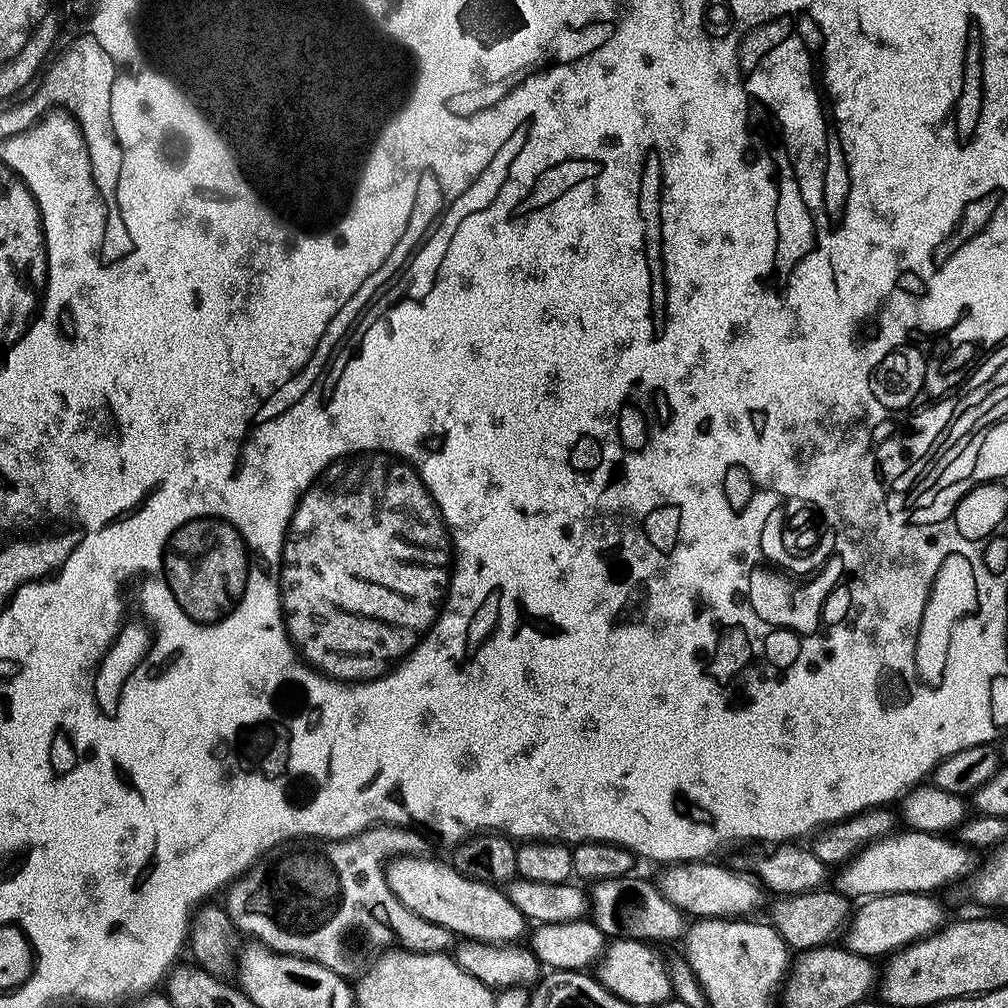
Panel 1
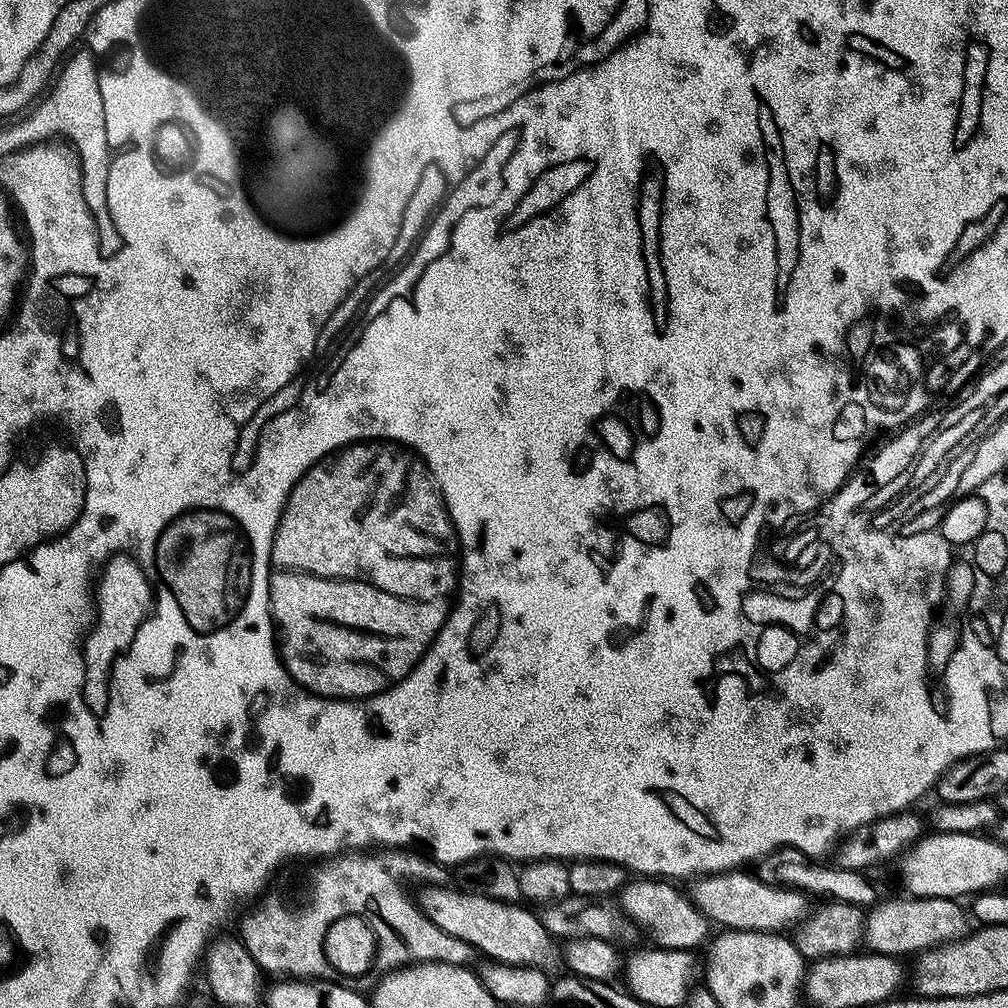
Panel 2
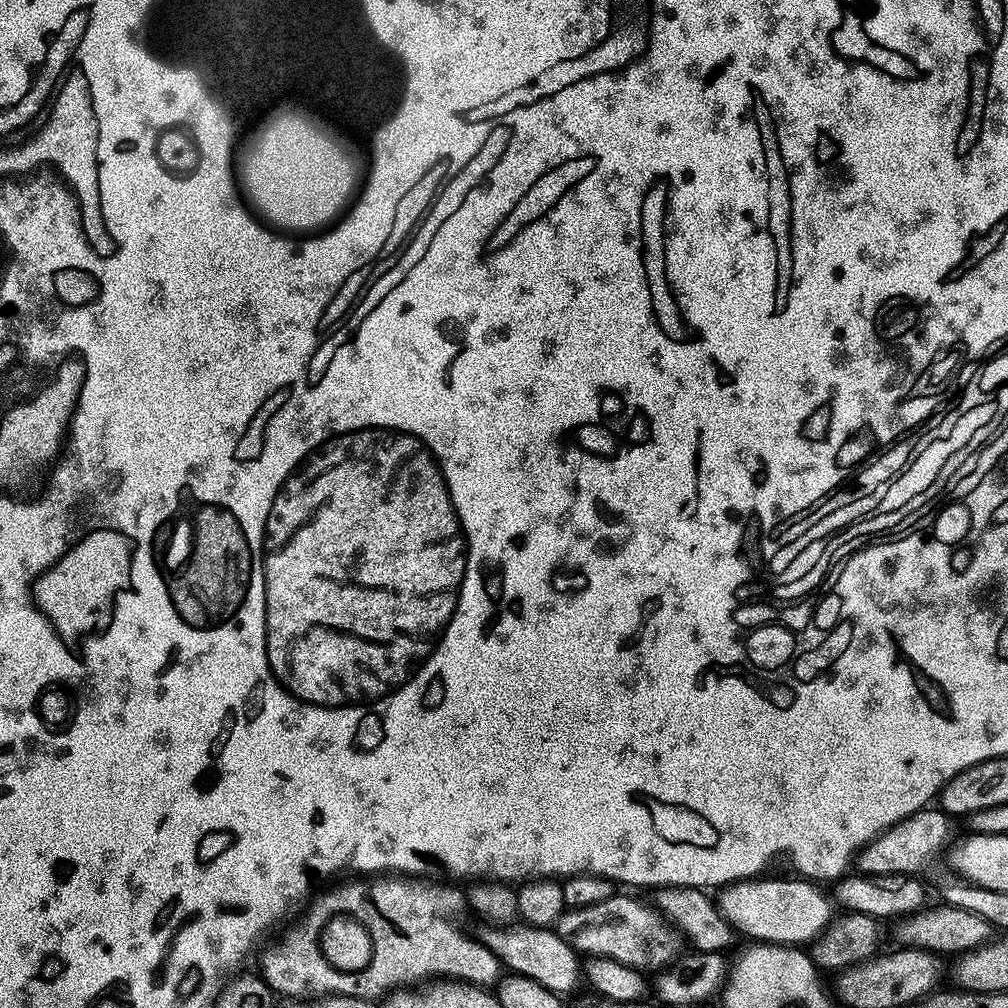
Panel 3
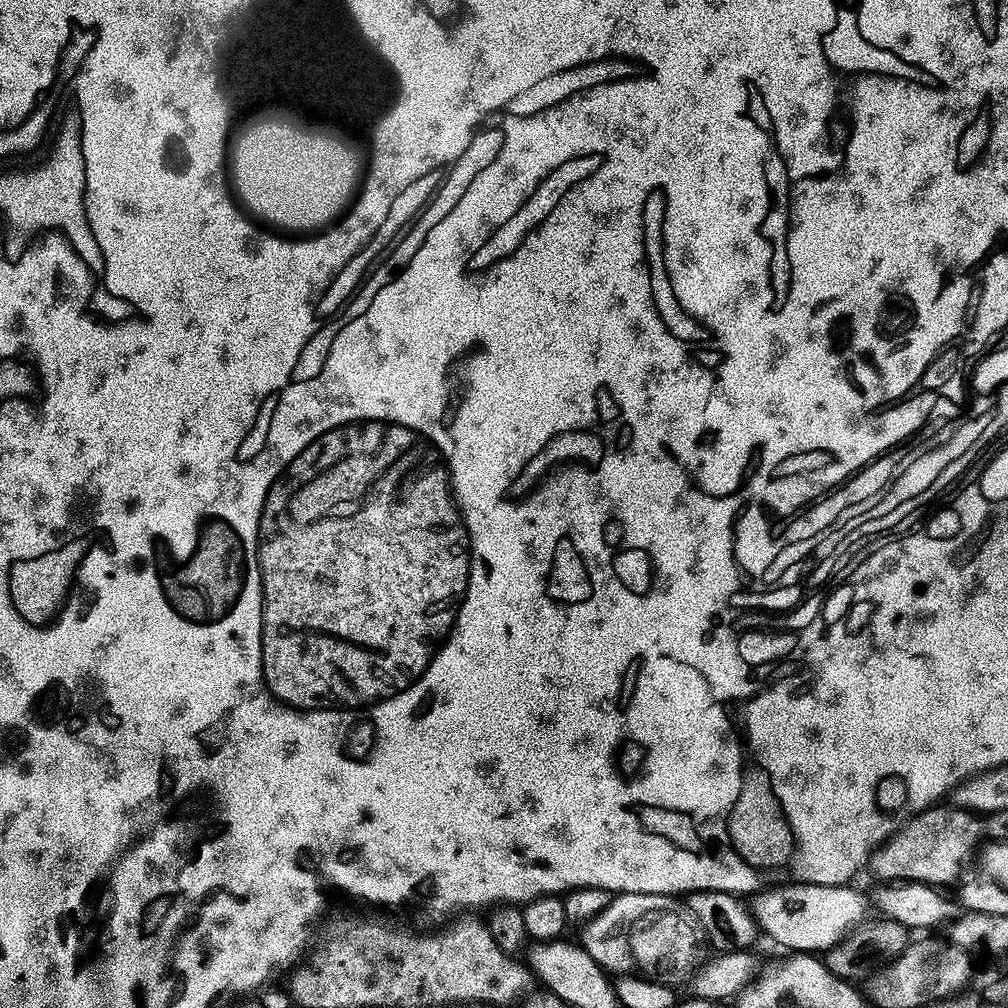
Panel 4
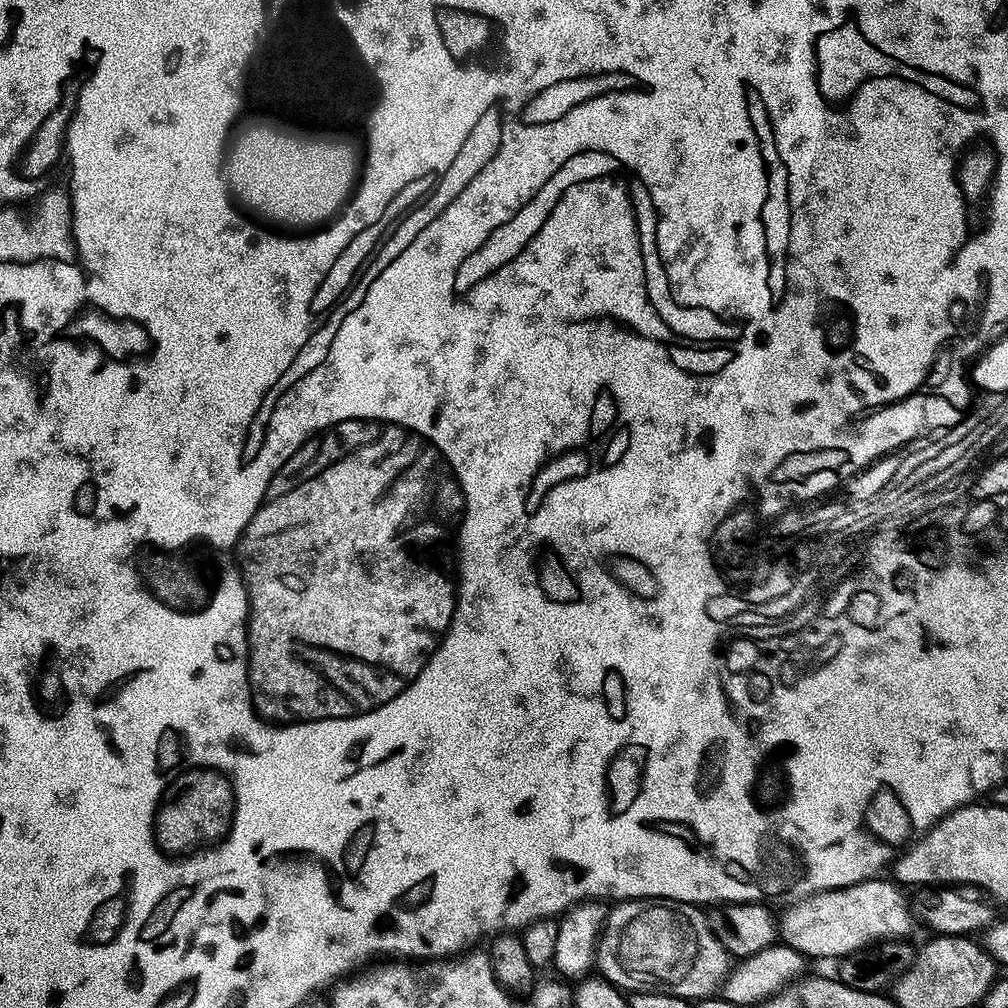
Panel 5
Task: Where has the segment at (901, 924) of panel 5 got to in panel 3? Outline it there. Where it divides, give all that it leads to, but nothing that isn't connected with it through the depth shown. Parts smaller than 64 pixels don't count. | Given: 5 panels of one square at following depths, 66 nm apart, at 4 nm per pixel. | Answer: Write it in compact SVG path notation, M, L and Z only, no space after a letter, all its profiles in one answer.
M804 878L796 880L737 880L718 892L720 912L731 922L737 933L745 932L753 941L766 944L804 946L819 936L833 919L834 904L819 892L815 883Z

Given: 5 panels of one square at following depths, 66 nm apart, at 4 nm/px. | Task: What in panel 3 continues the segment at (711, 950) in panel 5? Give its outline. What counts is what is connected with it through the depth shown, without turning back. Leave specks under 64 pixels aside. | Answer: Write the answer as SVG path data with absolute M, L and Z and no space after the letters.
M623 894L606 898L606 902L568 908L557 918L554 931L562 938L562 942L585 957L610 958L614 962L622 962L622 966L639 968L648 974L656 974L667 968L682 952L680 933L655 906L651 903L643 904Z

